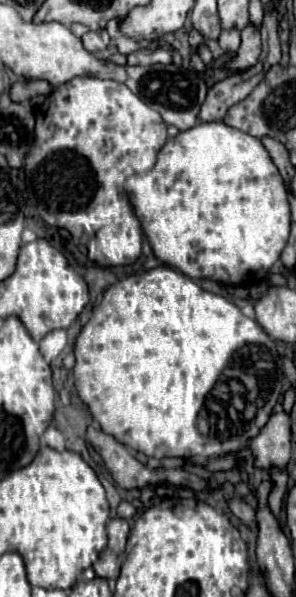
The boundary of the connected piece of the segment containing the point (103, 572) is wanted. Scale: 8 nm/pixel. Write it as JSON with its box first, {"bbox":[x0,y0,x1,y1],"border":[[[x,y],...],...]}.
{"bbox":[92,559,120,579],"border":[[[98,559],[94,565],[92,565],[94,573],[102,579],[110,579],[110,575],[118,575],[118,569],[120,567],[114,567],[114,559]]]}

